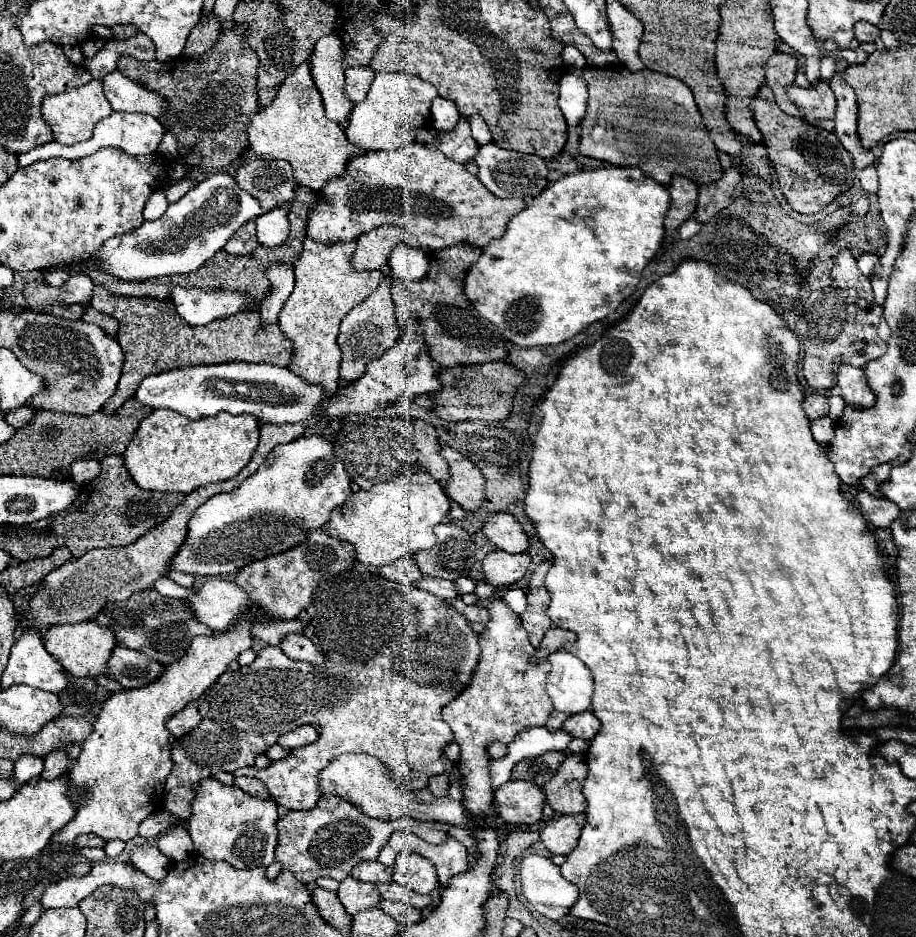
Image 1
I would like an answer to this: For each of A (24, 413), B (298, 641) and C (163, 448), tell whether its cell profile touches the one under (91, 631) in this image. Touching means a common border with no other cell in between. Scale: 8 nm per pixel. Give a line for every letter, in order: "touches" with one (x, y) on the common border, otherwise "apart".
A: apart
B: apart
C: apart

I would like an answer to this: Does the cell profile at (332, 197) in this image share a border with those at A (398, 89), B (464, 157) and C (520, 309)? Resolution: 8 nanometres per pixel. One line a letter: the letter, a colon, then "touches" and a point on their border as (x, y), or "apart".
A: touches (383, 151)
B: touches (448, 156)
C: touches (506, 228)

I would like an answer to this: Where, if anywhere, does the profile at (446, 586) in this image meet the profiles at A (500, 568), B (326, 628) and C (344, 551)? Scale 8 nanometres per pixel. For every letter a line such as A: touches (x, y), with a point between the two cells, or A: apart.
A: apart
B: touches (431, 593)
C: apart

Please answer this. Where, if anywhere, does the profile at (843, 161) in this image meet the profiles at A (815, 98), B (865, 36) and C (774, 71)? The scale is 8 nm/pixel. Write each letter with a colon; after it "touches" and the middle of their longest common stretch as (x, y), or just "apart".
A: touches (817, 125)
B: apart
C: touches (778, 105)

